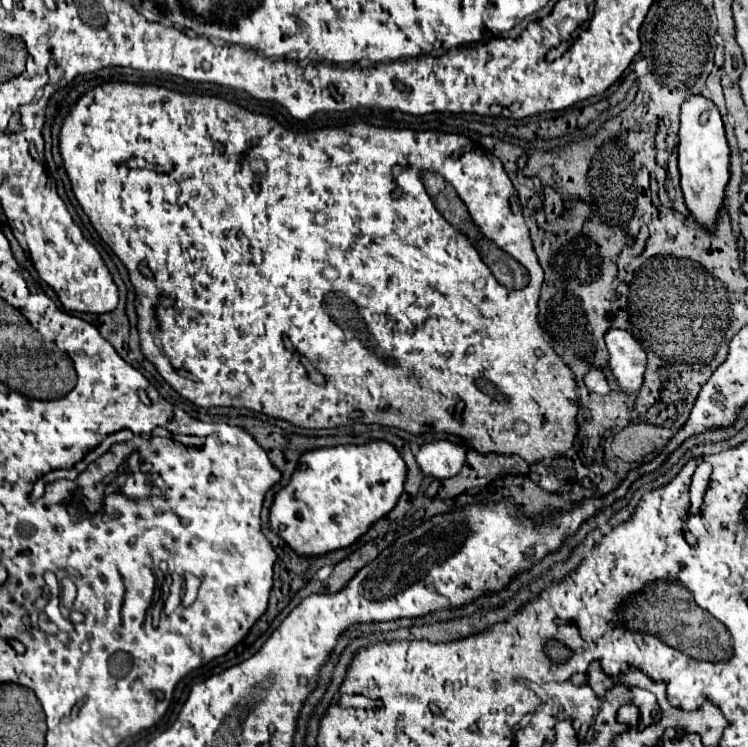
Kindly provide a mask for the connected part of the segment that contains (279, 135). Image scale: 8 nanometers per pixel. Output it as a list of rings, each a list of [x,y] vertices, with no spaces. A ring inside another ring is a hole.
[[[108,82],[84,94],[66,116],[60,130],[60,152],[74,196],[78,198],[82,210],[100,238],[128,268],[130,282],[134,284],[138,298],[148,298],[154,304],[156,326],[152,328],[148,322],[138,322],[142,354],[156,366],[162,378],[190,402],[202,408],[244,406],[254,412],[284,418],[302,428],[336,428],[354,422],[404,428],[412,434],[432,432],[432,428],[436,428],[434,432],[448,432],[464,438],[482,454],[518,454],[528,462],[566,454],[572,448],[578,408],[576,382],[562,358],[542,338],[542,328],[536,320],[536,304],[544,272],[540,270],[522,210],[518,206],[518,196],[512,196],[514,188],[502,162],[470,138],[438,130],[414,132],[376,128],[362,122],[344,128],[290,132],[274,118],[252,114],[216,96],[188,96],[155,85]],[[424,172],[436,172],[450,182],[480,232],[526,266],[530,282],[522,290],[508,290],[502,286],[480,260],[474,244],[442,218],[424,188]],[[302,356],[306,356],[328,378],[326,386],[314,384],[308,378],[308,372],[300,362]]]

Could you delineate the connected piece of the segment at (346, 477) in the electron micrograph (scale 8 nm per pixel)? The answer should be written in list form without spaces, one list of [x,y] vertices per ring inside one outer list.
[[[370,440],[368,444],[360,446],[338,444],[314,448],[300,456],[300,464],[292,474],[290,484],[274,496],[274,504],[270,508],[270,526],[300,556],[320,556],[338,548],[346,548],[396,506],[400,494],[404,492],[404,482],[406,464],[402,460],[402,454],[386,440]]]

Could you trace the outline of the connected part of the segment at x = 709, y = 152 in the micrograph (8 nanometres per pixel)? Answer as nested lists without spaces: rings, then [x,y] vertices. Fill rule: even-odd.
[[[694,94],[686,98],[680,106],[680,144],[678,160],[682,174],[682,194],[688,210],[700,222],[700,226],[714,230],[718,210],[724,204],[724,188],[730,180],[730,150],[724,136],[724,124],[718,106],[704,94]]]

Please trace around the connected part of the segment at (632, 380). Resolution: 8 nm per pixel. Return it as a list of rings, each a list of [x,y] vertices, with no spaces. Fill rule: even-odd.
[[[610,330],[606,334],[606,346],[610,352],[610,370],[622,394],[636,394],[642,386],[642,374],[646,368],[646,352],[626,330]]]

